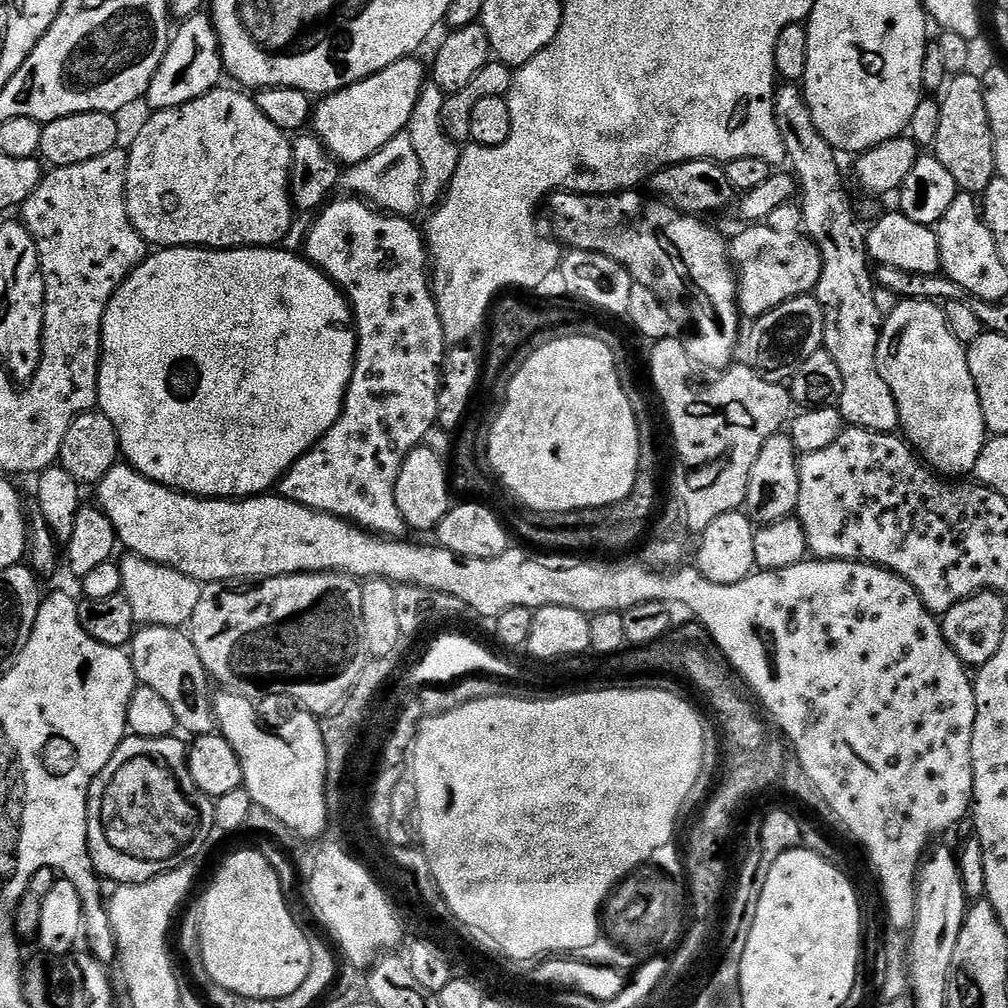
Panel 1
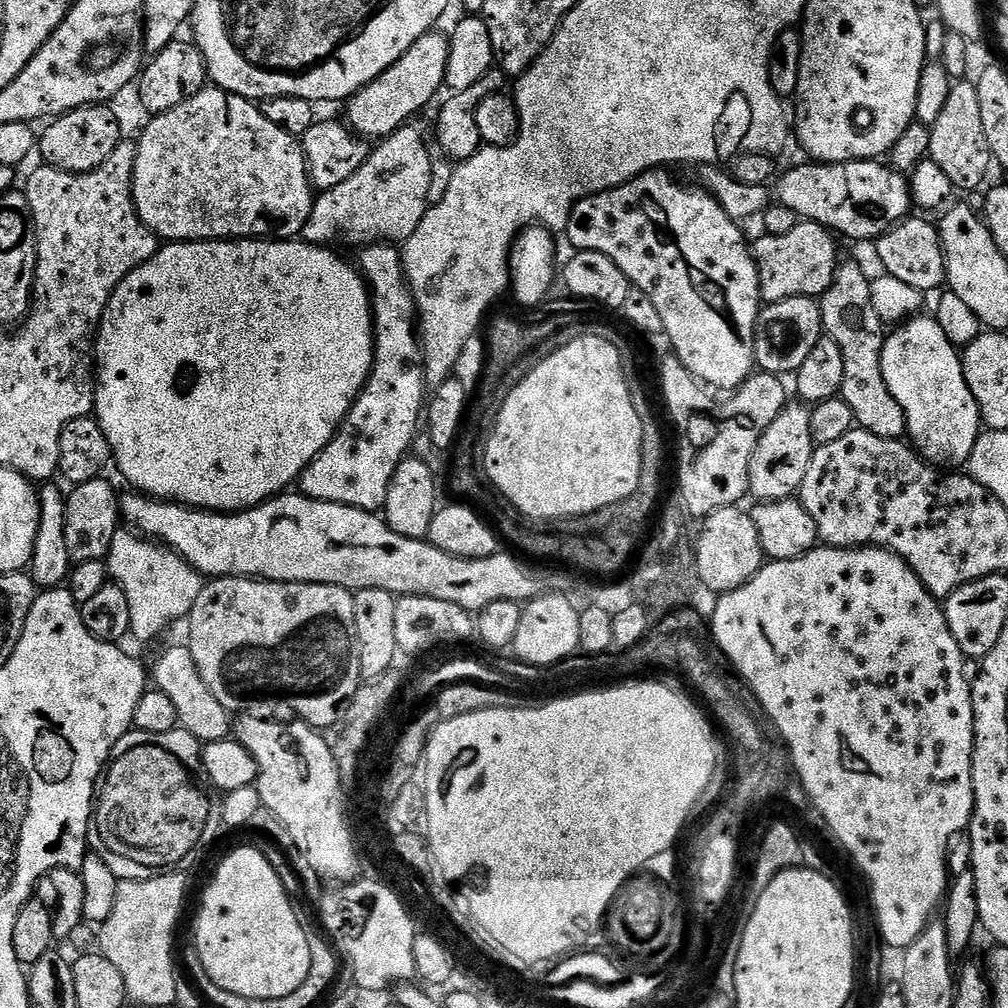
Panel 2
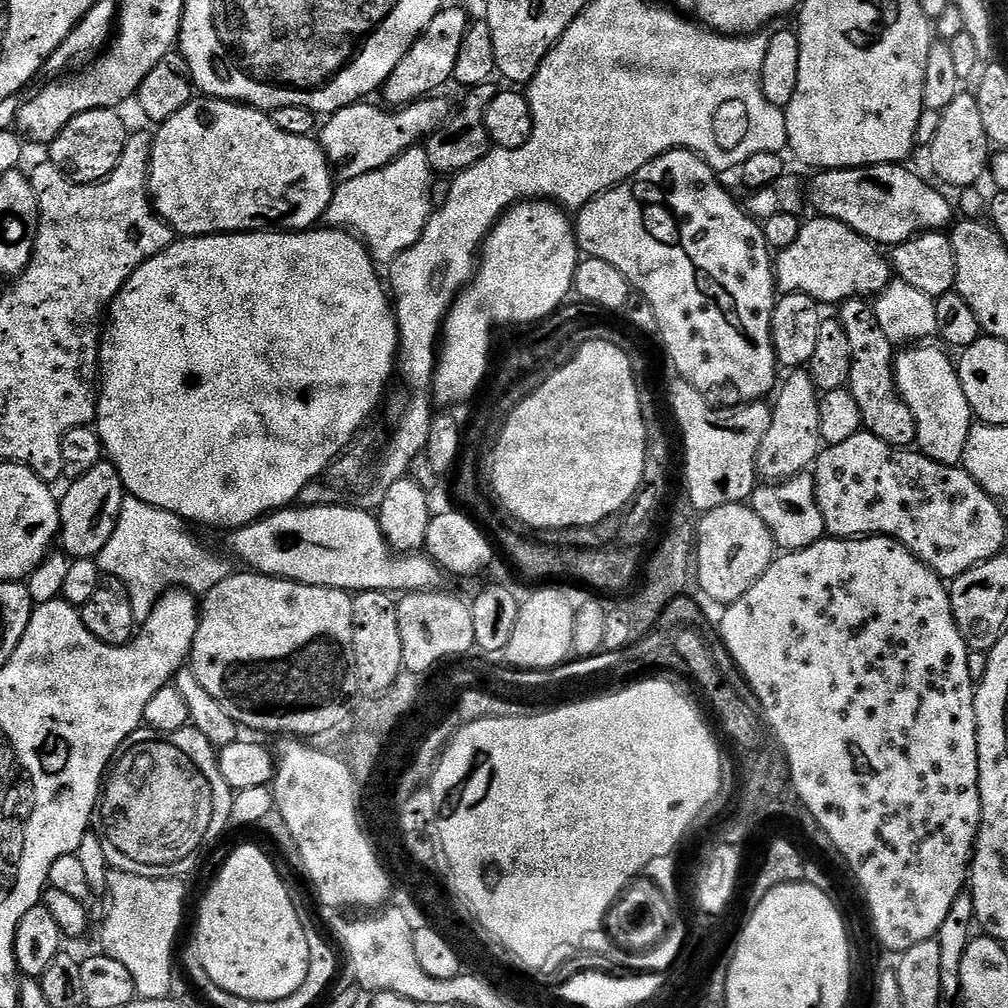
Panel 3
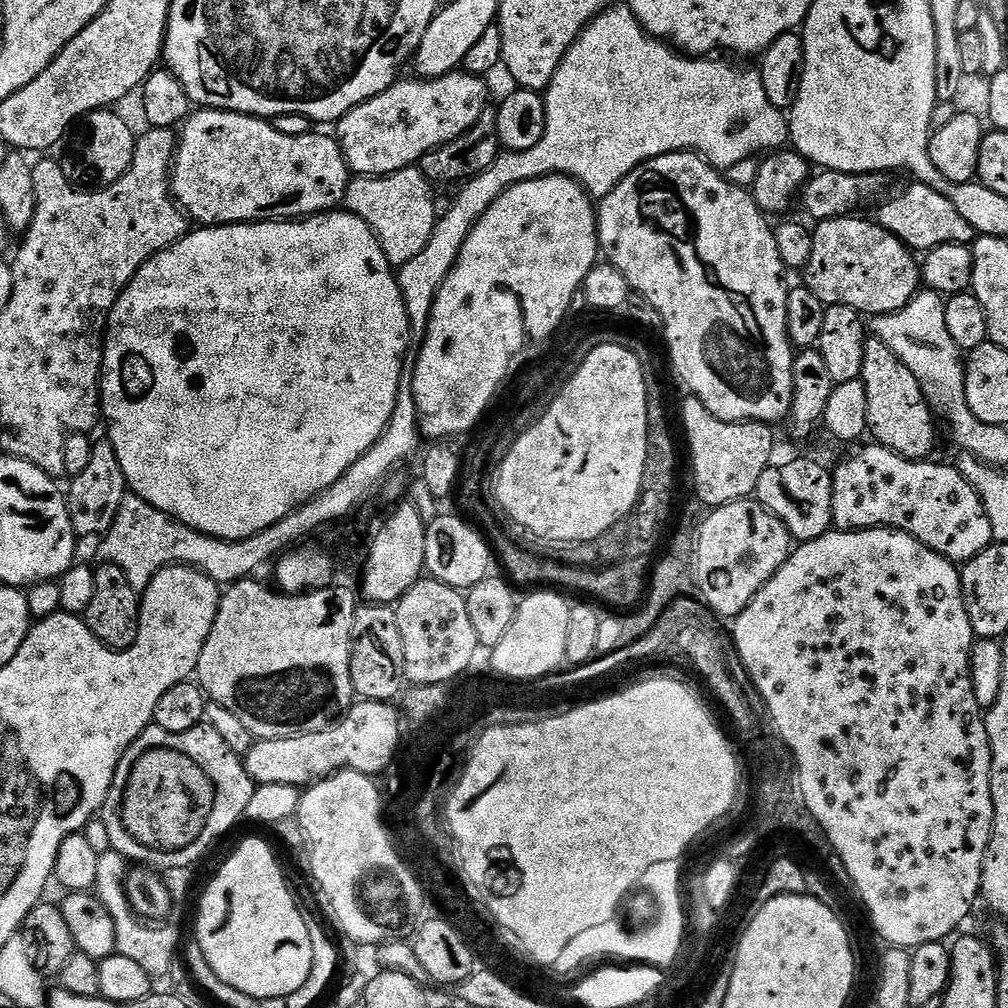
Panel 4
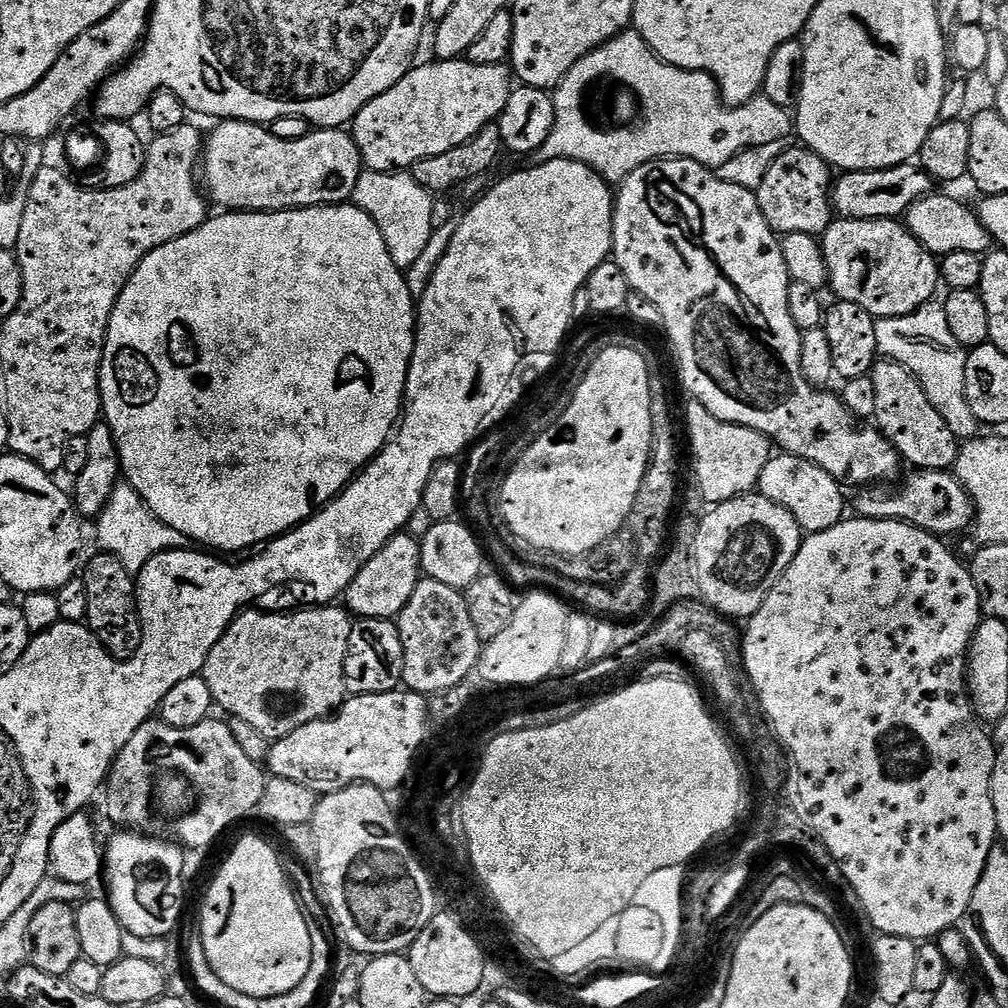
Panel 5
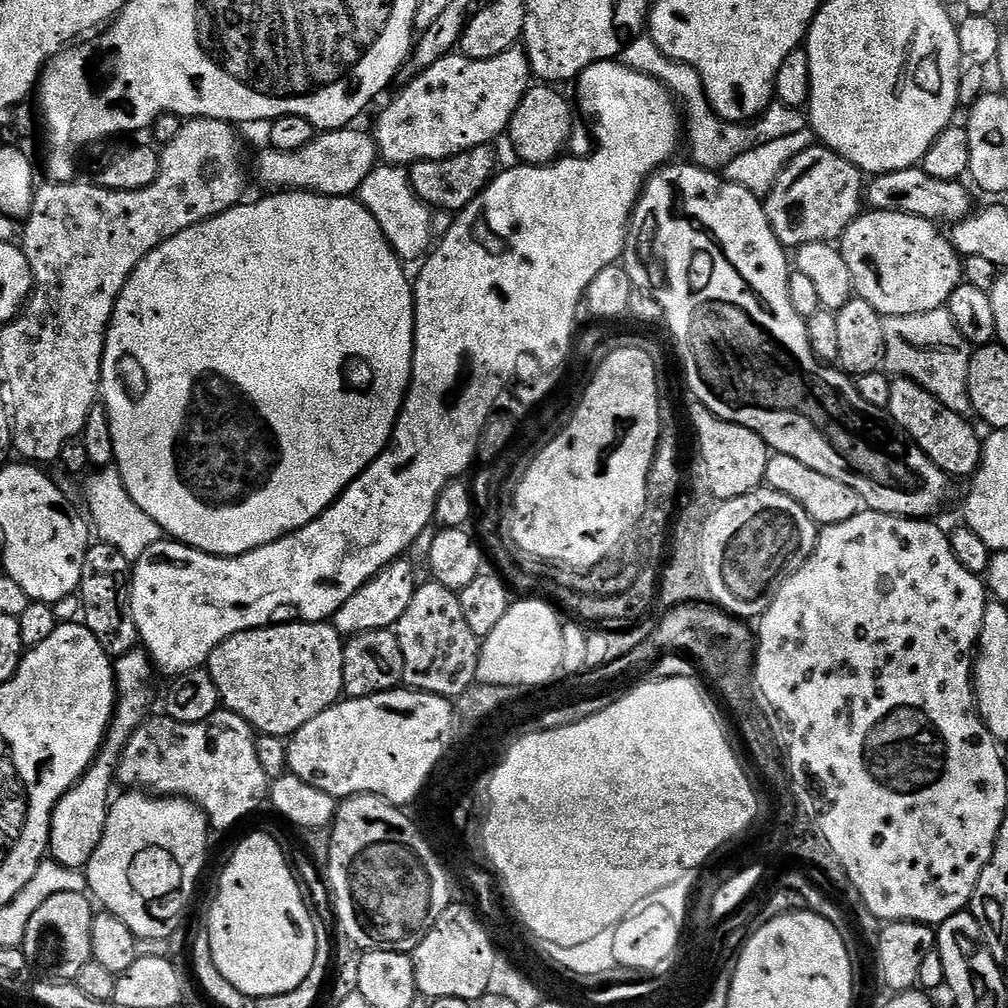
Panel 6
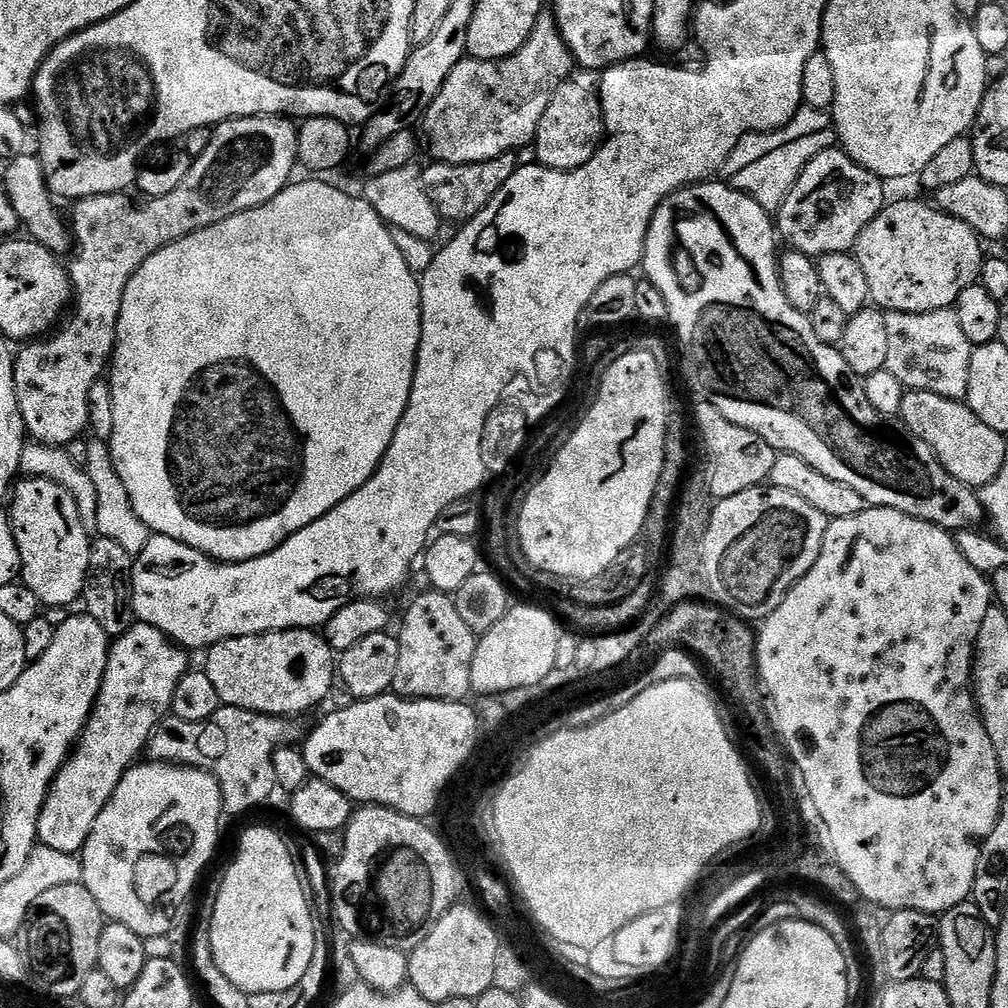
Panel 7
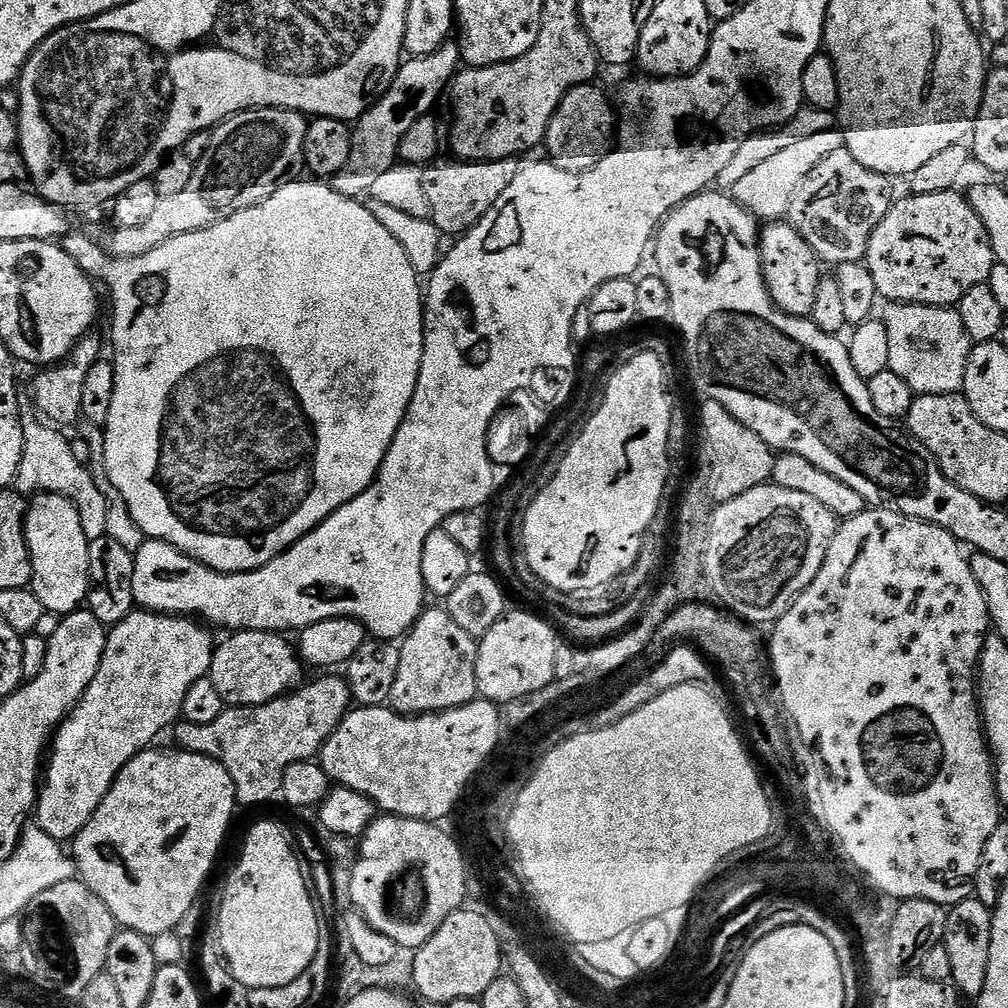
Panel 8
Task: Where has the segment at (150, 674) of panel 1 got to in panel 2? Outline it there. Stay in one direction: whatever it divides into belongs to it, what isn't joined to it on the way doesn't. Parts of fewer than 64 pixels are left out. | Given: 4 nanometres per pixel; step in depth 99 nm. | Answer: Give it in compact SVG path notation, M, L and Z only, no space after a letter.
M186 646L172 648L161 658L160 665L156 668L156 676L154 672L154 688L174 702L180 718L179 727L194 734L194 738L198 738L201 745L222 742L233 735L233 713L228 712L226 706L222 706L222 702L214 698L214 694L210 694L210 686L202 682L202 674L198 674L198 666L194 666L194 658Z

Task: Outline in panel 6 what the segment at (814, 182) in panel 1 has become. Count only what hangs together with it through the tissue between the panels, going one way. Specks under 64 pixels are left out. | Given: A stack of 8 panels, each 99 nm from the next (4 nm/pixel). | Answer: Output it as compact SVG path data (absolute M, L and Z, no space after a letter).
M896 378L892 380L890 402L886 409L887 415L897 428L903 428L908 437L921 448L939 468L948 473L949 477L971 477L981 464L982 440L964 421L959 412L950 410L934 394L930 394L913 380Z

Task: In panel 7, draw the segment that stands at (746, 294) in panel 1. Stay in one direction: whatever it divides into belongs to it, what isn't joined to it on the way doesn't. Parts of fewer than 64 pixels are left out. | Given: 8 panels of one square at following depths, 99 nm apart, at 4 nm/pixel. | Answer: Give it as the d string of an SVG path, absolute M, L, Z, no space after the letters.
M920 200L889 203L874 218L874 222L870 222L866 230L862 230L856 243L854 255L858 266L862 266L862 274L866 274L871 303L885 313L918 314L952 308L962 290L966 290L980 279L980 268L986 259L983 248L985 245L981 237L977 236L975 230L966 222L941 212L931 203L928 204L923 204Z

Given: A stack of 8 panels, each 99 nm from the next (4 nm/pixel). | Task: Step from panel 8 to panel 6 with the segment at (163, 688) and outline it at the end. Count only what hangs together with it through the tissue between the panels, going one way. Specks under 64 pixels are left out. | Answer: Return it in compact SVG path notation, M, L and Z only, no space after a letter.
M137 646L131 652L115 657L114 667L116 670L116 712L112 715L112 722L108 726L108 734L100 752L96 755L94 763L88 767L84 777L74 785L69 792L60 799L58 806L52 815L50 826L50 838L48 839L48 852L51 859L64 867L79 870L87 869L94 850L98 850L98 842L102 842L102 830L106 830L106 818L110 807L110 795L108 791L112 788L112 780L117 779L120 766L120 755L124 753L126 742L136 733L140 725L149 719L152 708L152 684L148 679L154 673L152 657L148 655L143 647Z

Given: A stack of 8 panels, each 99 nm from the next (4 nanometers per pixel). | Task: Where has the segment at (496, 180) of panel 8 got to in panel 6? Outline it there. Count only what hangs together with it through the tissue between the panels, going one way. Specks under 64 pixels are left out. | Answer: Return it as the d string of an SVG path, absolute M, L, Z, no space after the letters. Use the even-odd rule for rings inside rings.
M485 146L463 152L445 160L425 160L411 165L411 187L425 204L433 209L445 208L448 212L460 212L483 197L487 187L492 183L501 167L496 157L495 147ZM497 167L497 168L496 168Z

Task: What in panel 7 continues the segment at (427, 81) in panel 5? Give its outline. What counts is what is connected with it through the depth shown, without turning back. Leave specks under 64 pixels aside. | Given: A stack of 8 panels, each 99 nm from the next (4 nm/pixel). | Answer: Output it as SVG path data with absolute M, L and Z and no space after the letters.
M541 14L538 22L534 26L534 30L530 34L530 38L523 46L514 53L513 56L507 56L504 60L473 60L465 58L458 62L452 70L450 70L449 77L446 78L445 84L438 90L433 102L428 107L428 111L422 117L422 127L424 132L428 135L428 148L432 151L431 159L441 164L477 164L478 162L486 162L498 158L507 152L516 152L533 143L536 138L536 131L538 130L538 122L542 122L542 114L546 114L546 106L548 105L548 97L552 95L555 88L569 79L568 76L574 69L574 61L571 54L568 52L568 47L564 45L564 39L560 36L559 29L556 28L556 21L551 15Z

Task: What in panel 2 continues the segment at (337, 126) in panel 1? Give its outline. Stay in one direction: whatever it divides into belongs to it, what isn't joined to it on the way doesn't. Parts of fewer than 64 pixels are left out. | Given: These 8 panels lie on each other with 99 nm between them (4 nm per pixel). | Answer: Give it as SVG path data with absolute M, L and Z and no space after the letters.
M433 30L418 38L394 66L390 66L378 79L370 82L361 92L347 101L348 117L346 123L361 138L387 138L395 134L399 128L409 123L439 92L444 88L446 66L448 65L447 35L439 36Z

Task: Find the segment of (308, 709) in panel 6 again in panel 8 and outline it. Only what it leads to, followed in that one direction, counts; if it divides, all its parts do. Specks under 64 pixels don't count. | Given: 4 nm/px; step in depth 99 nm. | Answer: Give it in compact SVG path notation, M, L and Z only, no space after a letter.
M233 631L229 640L220 640L212 655L210 678L222 694L225 705L233 708L253 708L293 691L301 683L302 661L297 649L274 632Z

